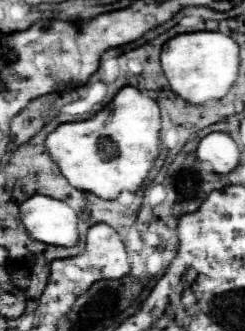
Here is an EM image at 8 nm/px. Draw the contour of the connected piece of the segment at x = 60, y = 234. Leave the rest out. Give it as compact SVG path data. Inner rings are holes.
M33 195L19 205L19 217L27 233L41 243L71 247L79 241L77 215L59 199Z

